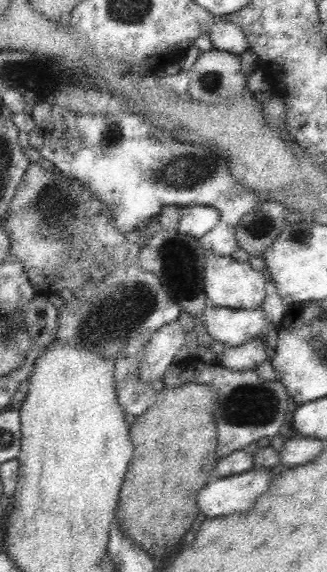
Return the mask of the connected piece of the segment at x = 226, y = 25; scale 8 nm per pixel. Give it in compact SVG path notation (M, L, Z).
M216 17L215 24L208 32L214 49L239 56L250 49L242 28L230 18Z

